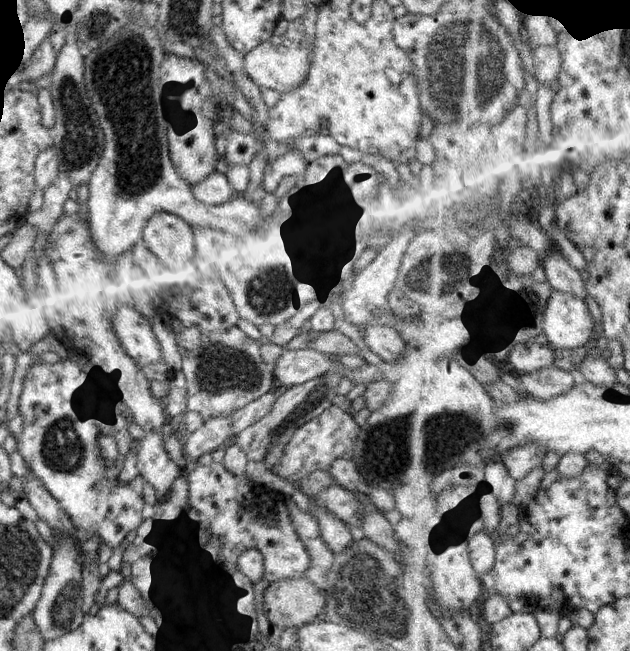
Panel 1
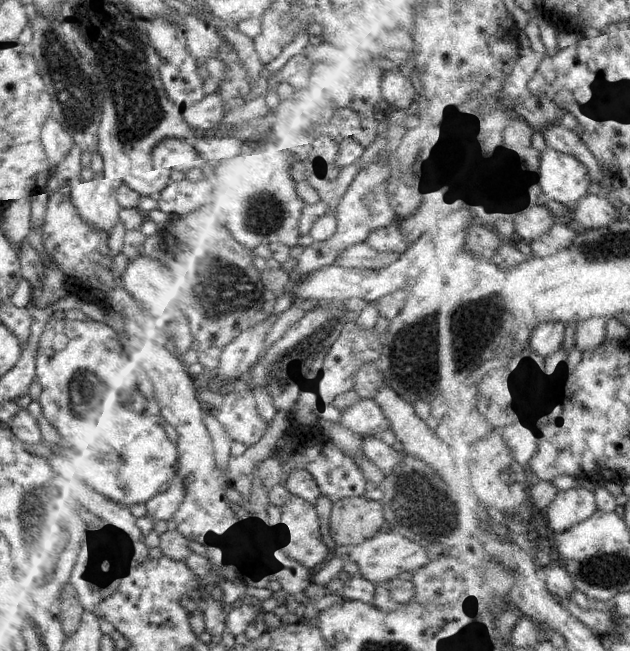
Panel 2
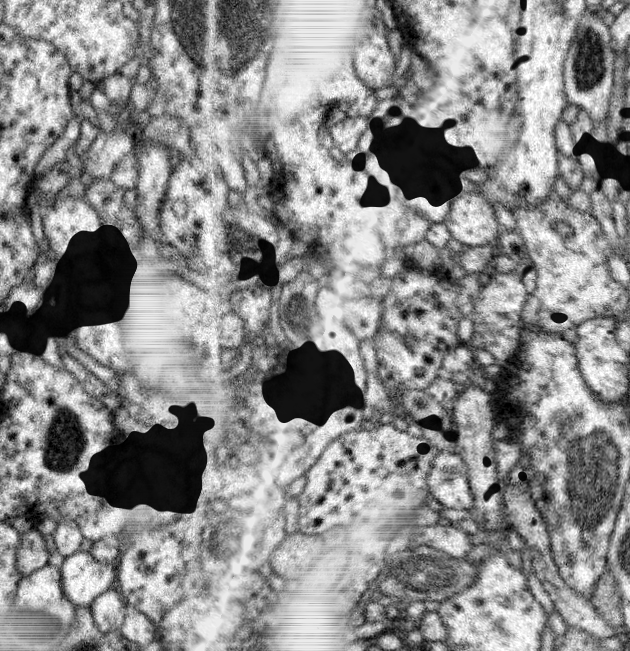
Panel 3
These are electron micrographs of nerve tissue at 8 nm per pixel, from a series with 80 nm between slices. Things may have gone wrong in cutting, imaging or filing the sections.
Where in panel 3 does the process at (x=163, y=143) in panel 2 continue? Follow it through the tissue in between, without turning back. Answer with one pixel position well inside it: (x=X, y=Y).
(x=473, y=222)

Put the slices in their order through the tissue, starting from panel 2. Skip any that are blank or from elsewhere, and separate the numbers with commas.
2, 1, 3

